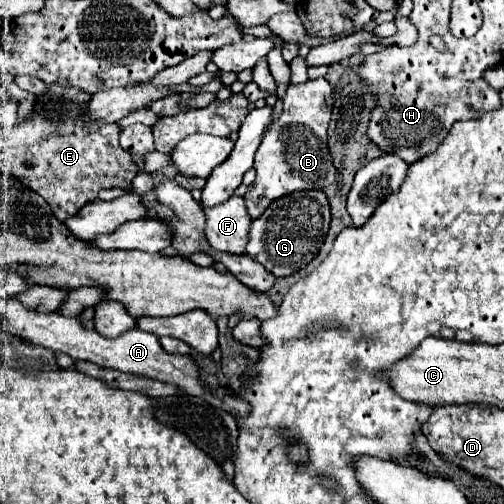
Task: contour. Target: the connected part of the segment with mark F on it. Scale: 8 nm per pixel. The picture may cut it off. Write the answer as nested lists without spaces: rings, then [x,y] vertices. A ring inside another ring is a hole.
[[[232,196],[230,200],[204,210],[206,238],[210,246],[226,254],[244,254],[252,218],[248,216],[244,198]]]

